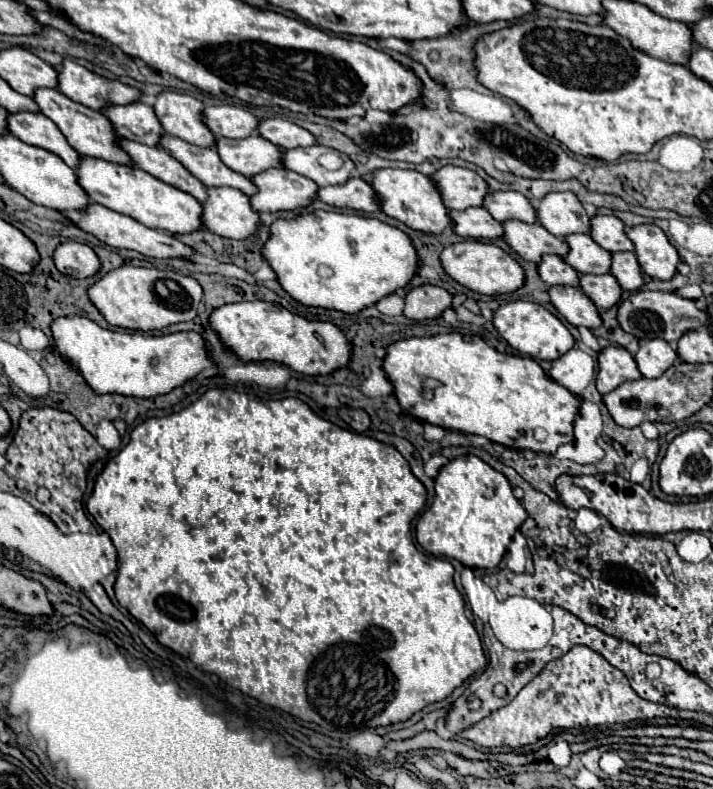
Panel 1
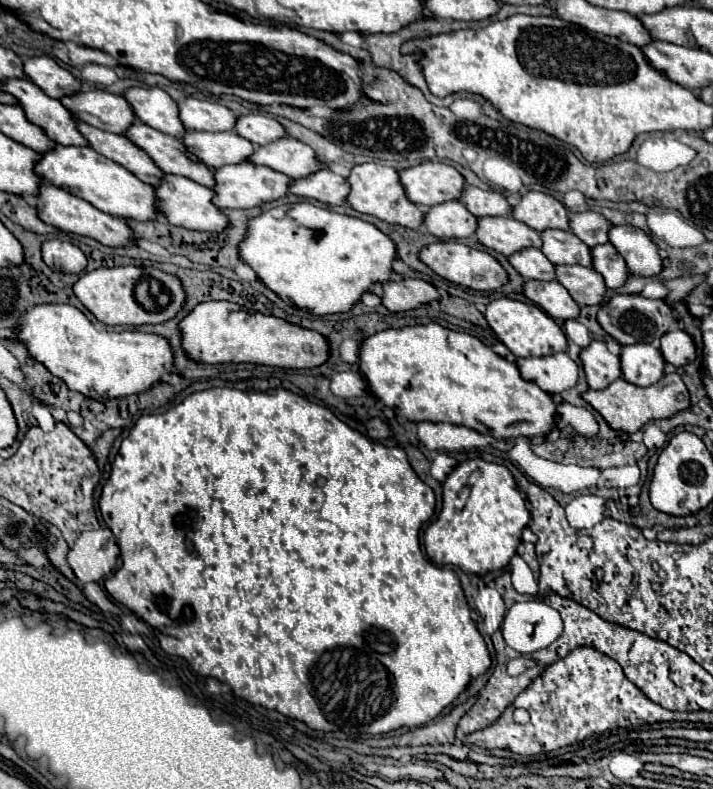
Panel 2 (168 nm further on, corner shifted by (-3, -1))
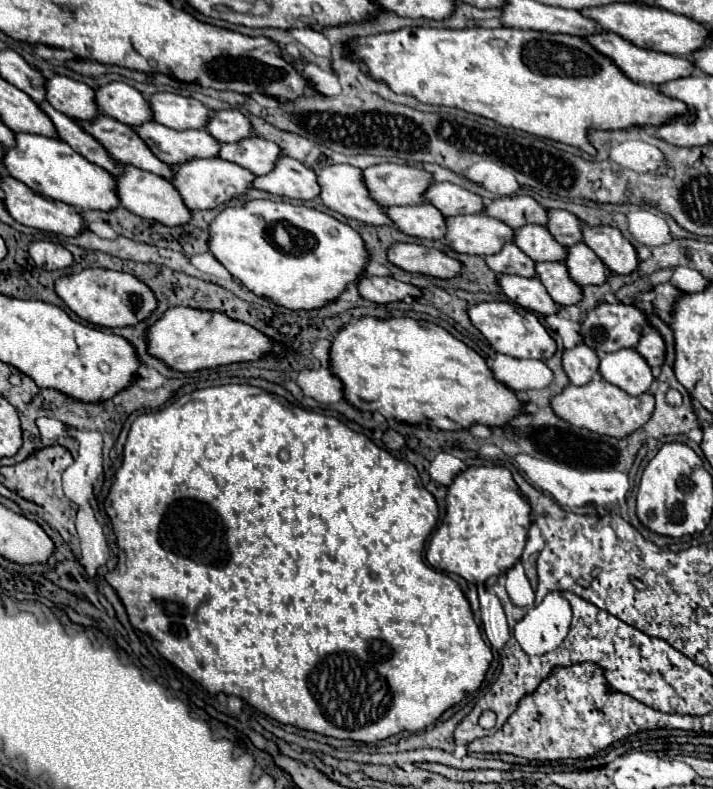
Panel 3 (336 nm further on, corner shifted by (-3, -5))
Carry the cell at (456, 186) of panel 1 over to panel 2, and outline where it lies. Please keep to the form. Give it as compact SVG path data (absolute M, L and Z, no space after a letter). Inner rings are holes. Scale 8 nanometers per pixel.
M421 162L397 172L399 184L407 192L407 198L417 206L435 206L447 200L457 200L463 190L463 176L441 162Z

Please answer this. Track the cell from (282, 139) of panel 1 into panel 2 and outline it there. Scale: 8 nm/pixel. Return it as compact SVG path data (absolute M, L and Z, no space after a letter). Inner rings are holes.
M243 114L243 116L239 116L233 132L237 136L257 144L257 146L275 142L277 138L285 136L283 126L265 114Z

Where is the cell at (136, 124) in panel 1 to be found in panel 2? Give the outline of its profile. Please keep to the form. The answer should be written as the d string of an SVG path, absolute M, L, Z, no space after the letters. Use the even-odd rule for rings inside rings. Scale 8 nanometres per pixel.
M107 90L75 92L59 98L59 102L77 118L99 130L123 134L135 122L135 114L123 96Z

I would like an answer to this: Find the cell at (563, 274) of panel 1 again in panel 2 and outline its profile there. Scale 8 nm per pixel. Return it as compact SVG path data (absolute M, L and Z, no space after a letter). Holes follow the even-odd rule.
M521 248L507 260L525 280L555 280L555 266L543 256L539 248Z

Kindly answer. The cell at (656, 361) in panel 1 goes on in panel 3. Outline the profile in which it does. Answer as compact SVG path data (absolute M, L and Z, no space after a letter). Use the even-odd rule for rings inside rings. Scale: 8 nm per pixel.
M623 348L619 352L605 354L599 364L601 376L619 386L629 396L639 396L647 392L653 384L653 372L635 348Z

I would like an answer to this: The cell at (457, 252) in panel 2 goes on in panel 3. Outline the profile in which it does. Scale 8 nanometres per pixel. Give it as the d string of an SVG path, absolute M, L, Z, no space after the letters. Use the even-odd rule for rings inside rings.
M395 244L389 250L389 262L395 266L433 278L455 278L461 274L461 262L437 248L421 244Z

